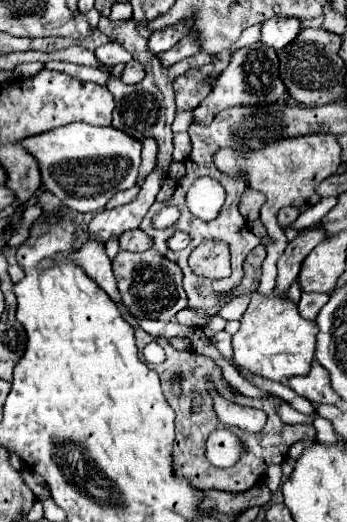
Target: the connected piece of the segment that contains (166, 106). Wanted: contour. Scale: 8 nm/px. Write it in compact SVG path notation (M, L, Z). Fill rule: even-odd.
M101 16L98 23L99 30L108 38L115 38L118 44L127 48L133 59L139 60L145 70L147 76L139 82L139 84L119 84L119 98L115 98L115 110L113 110L113 126L117 130L123 130L129 136L135 136L137 140L143 140L147 136L157 138L159 142L159 152L157 152L157 164L167 168L169 160L171 160L171 152L173 152L173 132L171 132L171 124L175 120L175 90L173 90L173 80L181 74L187 74L191 68L201 68L213 62L213 58L205 52L199 52L193 58L185 58L181 62L177 62L175 66L163 66L159 62L159 58L147 47L148 40L142 37L136 29L136 23L133 19L112 21L109 18Z

